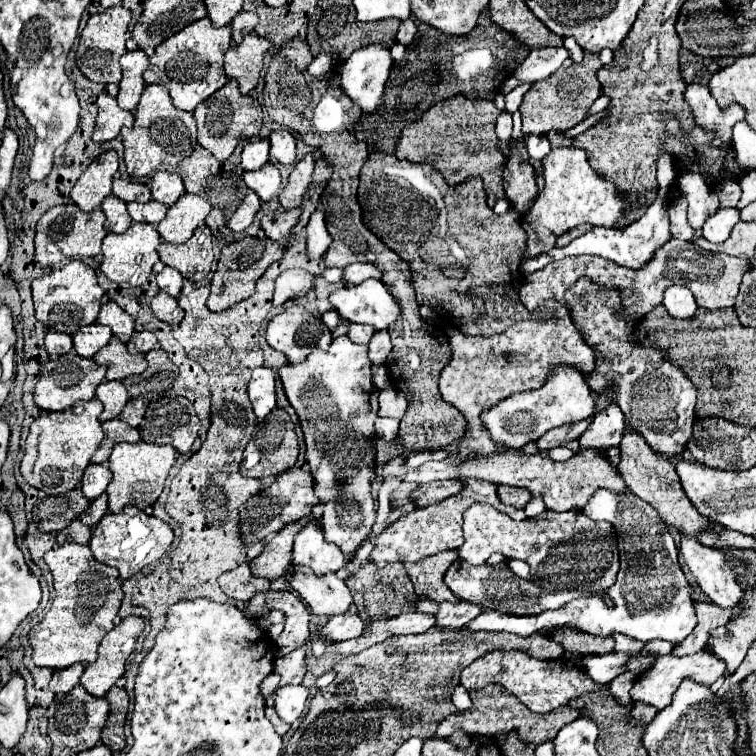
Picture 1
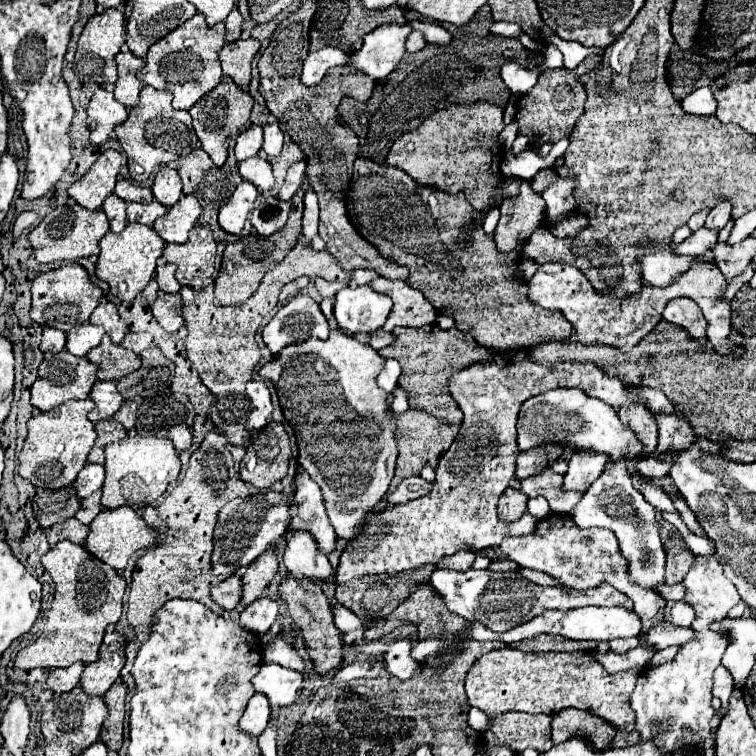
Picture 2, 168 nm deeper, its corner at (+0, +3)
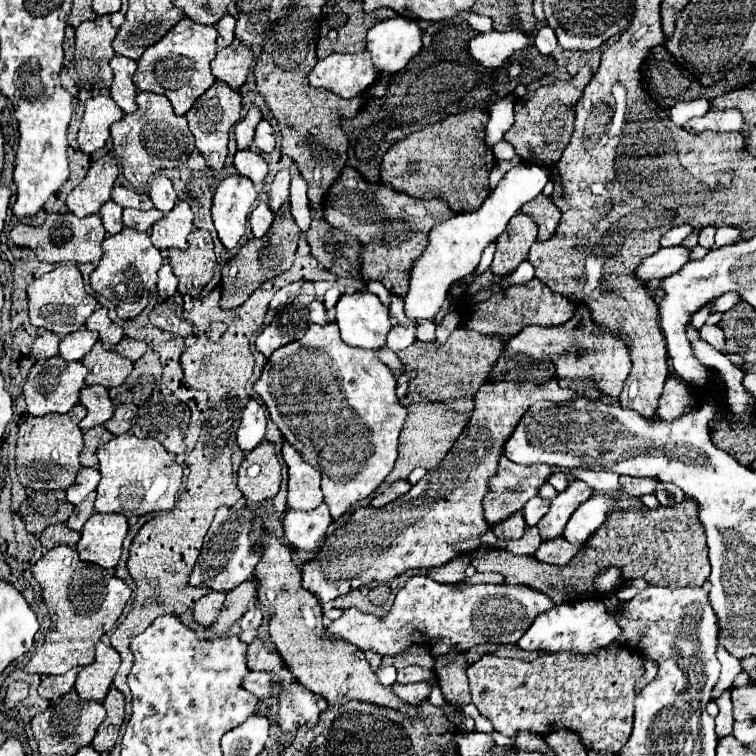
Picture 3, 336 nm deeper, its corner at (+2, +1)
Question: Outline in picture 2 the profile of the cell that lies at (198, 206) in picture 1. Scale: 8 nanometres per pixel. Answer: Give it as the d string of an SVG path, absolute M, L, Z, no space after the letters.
M181 195L181 199L167 211L167 215L159 217L153 227L165 243L185 243L201 211L203 209L193 195Z

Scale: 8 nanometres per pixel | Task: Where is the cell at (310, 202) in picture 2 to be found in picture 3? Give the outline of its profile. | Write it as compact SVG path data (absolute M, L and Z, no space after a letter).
M291 167L291 171L293 171L293 183L291 183L291 195L289 195L291 213L293 213L293 219L299 225L299 229L305 233L313 221L313 209L311 209L311 203L307 197L305 179L299 175L299 171L295 167Z

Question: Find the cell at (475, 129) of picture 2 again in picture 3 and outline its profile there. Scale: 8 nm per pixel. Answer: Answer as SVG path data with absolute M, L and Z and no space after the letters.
M463 111L447 119L427 125L417 133L397 141L381 161L381 181L405 191L411 197L433 199L439 197L457 213L477 211L481 199L489 195L489 173L495 157L485 143L485 125L489 115L485 111Z

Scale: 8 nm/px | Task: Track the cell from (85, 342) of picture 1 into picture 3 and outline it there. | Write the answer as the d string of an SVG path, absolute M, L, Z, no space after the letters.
M85 327L79 331L73 331L61 339L59 355L65 361L81 361L93 349L97 339L99 339L97 331L89 331Z

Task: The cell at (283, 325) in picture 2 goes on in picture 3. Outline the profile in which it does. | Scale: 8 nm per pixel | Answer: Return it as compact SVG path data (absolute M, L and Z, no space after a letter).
M299 295L289 305L285 305L275 319L259 333L255 339L257 351L261 351L265 357L269 357L275 349L301 339L309 325L327 325L327 313L321 303L321 299L313 295Z

